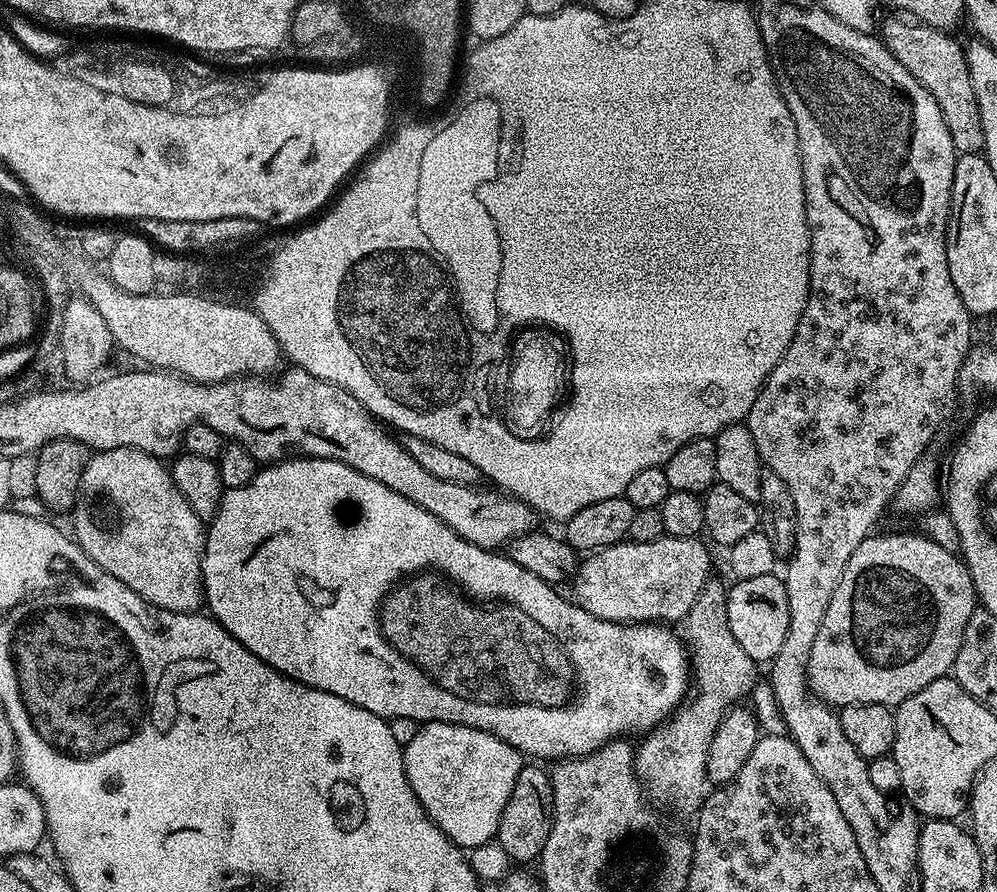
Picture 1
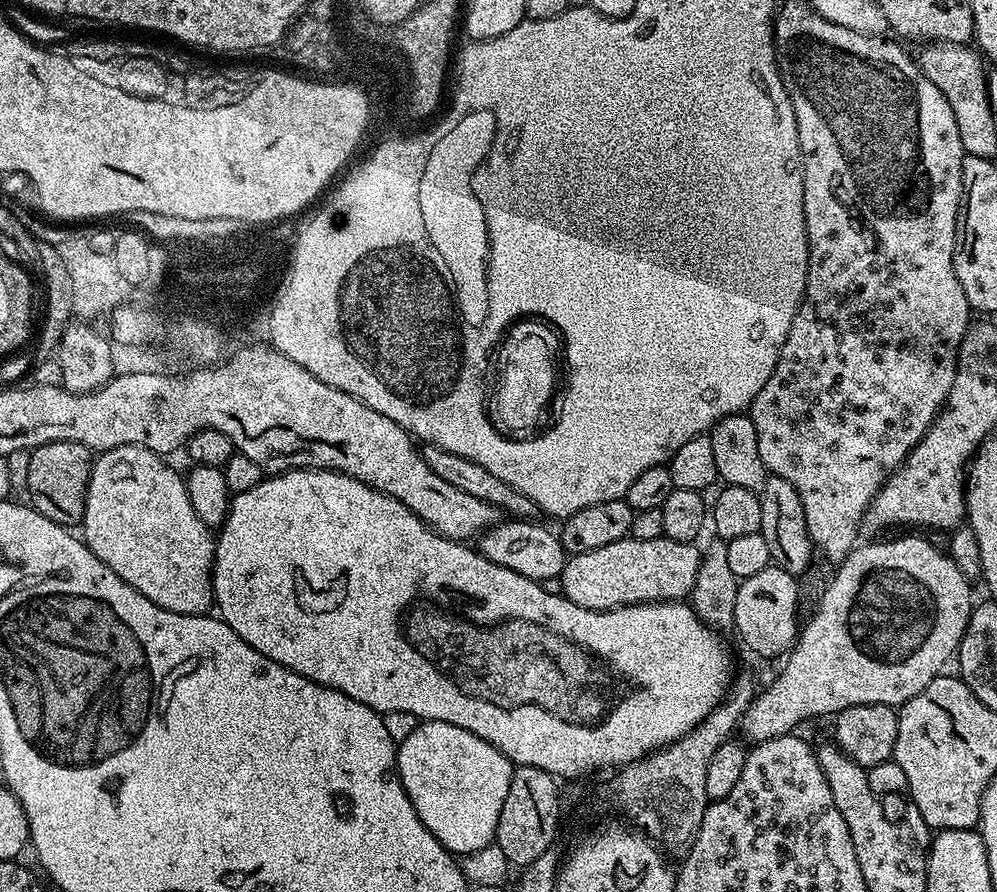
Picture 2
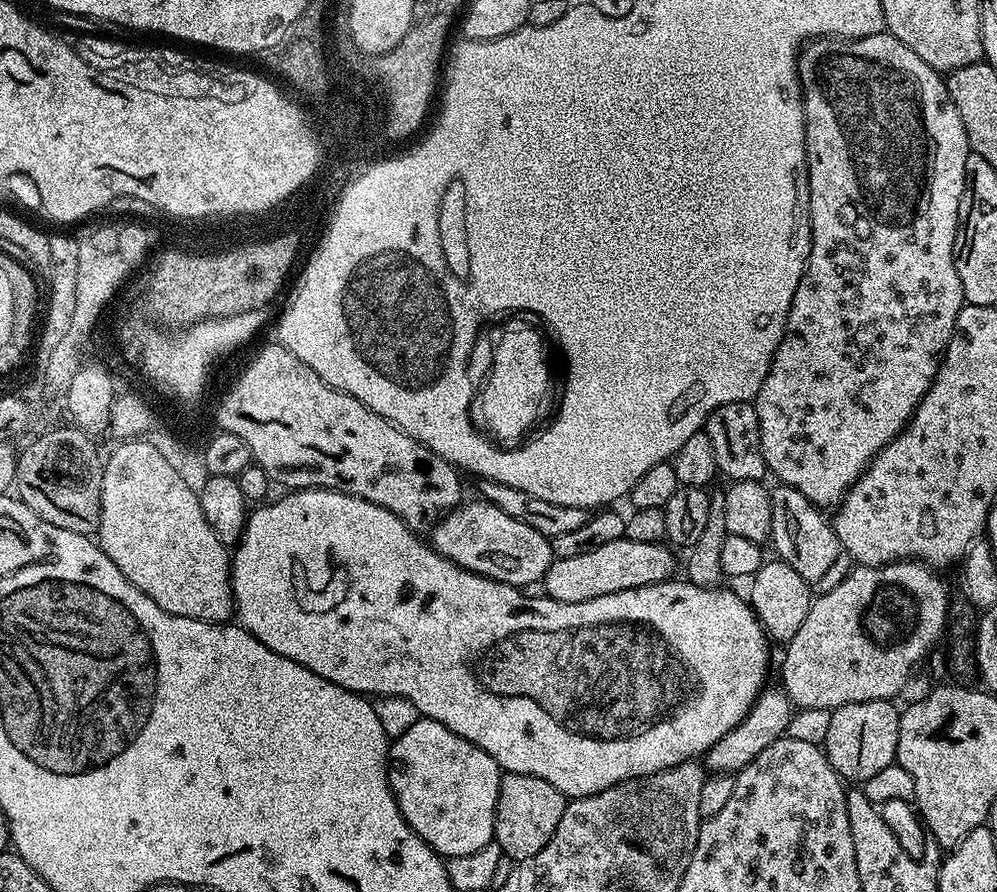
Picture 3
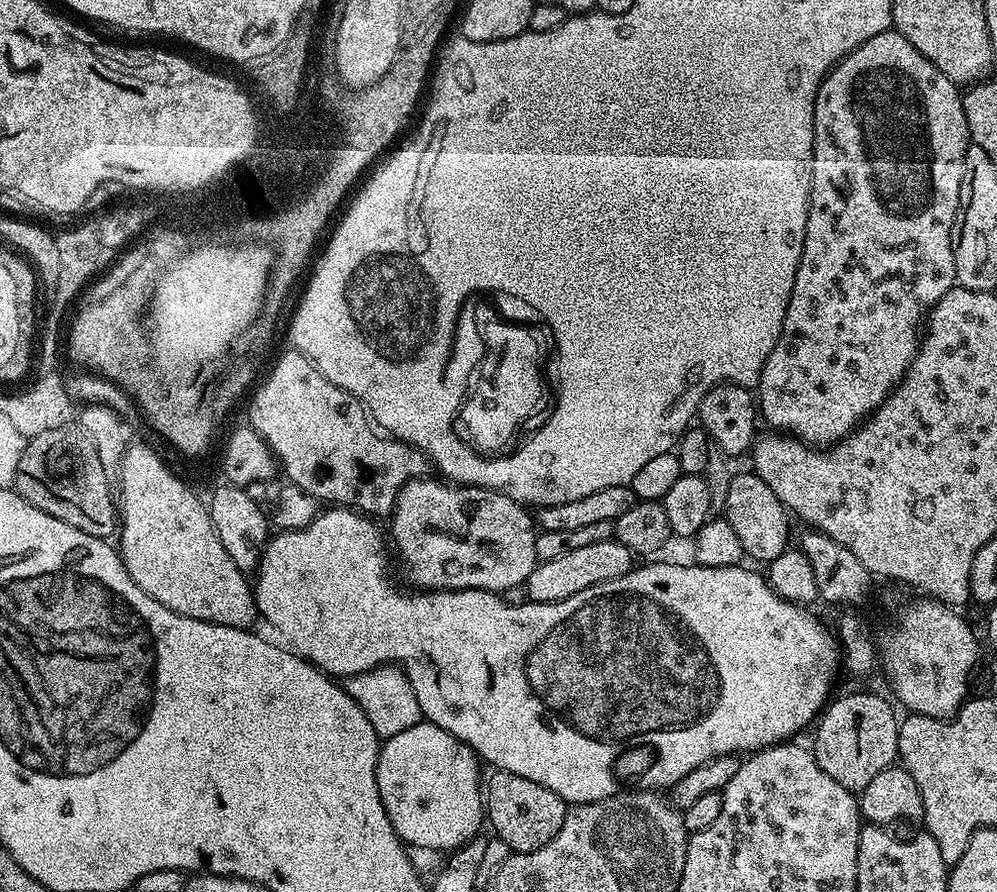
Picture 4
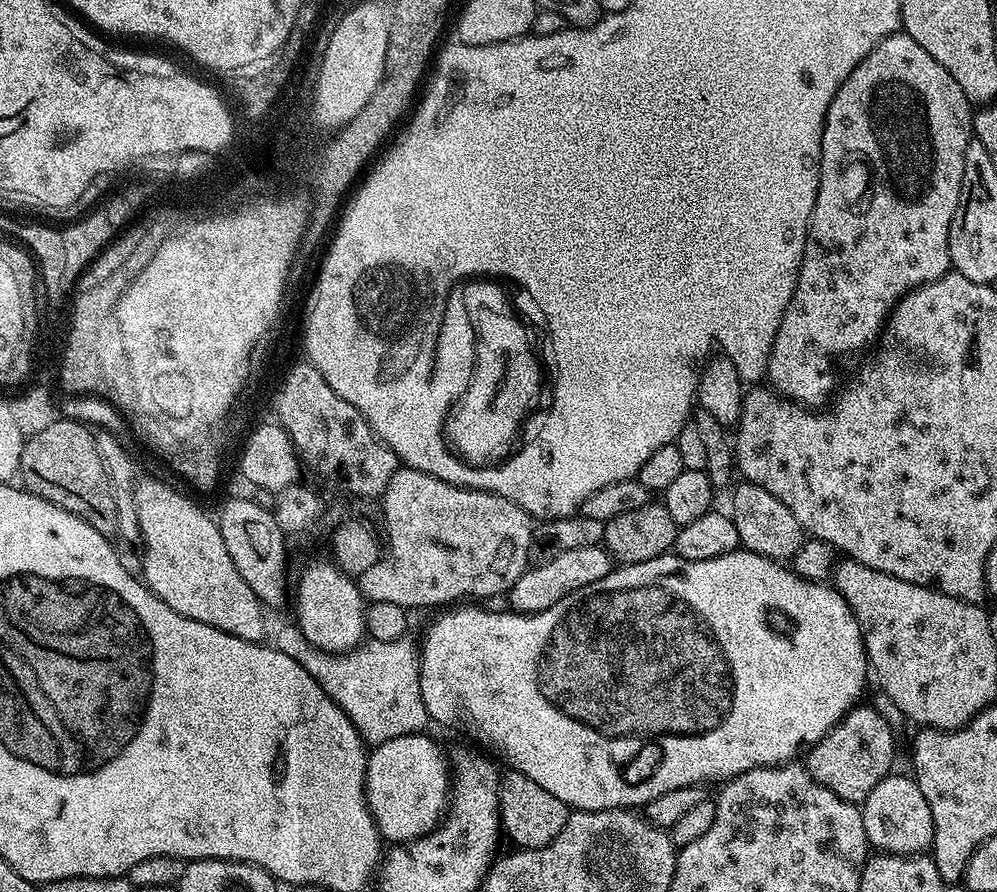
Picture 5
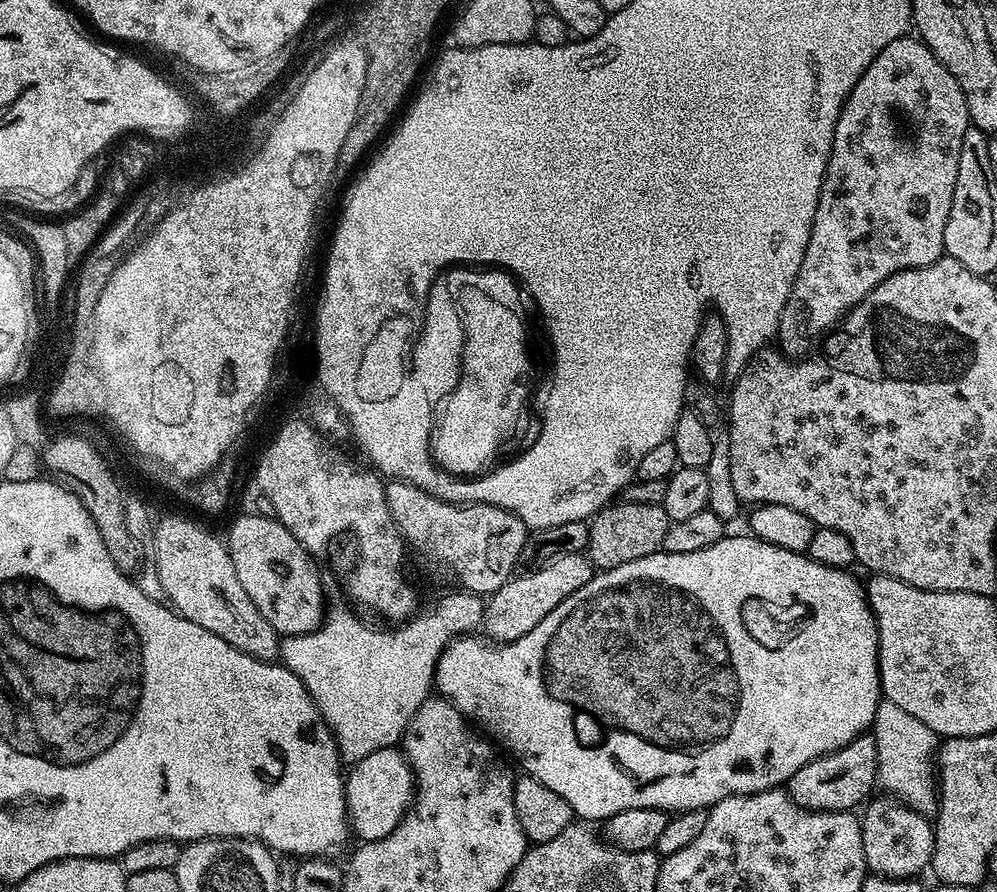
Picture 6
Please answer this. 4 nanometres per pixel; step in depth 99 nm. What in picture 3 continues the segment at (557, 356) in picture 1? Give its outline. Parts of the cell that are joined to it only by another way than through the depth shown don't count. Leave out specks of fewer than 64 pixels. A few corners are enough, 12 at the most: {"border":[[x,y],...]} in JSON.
{"border":[[510,321],[472,397],[473,424],[515,448],[547,414],[543,334]]}

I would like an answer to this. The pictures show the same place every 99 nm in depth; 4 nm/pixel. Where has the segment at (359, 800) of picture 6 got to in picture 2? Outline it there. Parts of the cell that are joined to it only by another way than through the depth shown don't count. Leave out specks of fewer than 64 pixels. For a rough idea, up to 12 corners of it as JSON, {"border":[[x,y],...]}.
{"border":[[425,720],[396,773],[422,826],[460,858],[495,841],[514,765]]}

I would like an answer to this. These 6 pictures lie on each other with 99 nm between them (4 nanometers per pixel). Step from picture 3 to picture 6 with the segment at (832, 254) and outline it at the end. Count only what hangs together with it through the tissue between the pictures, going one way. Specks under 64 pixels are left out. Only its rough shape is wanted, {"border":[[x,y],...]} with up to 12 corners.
{"border":[[915,35],[834,126],[776,331],[807,357],[945,255],[966,98]]}

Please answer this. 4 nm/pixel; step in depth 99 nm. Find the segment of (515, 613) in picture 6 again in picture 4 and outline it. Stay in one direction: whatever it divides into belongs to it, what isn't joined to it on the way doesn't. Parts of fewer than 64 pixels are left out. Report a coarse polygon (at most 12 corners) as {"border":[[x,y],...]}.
{"border":[[616,539],[539,561],[527,599],[565,600],[632,571]]}

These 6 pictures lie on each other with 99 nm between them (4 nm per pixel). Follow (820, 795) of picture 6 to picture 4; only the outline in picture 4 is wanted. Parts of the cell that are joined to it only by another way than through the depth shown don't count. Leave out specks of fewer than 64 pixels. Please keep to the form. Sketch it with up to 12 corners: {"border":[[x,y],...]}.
{"border":[[872,692],[823,709],[816,761],[859,794],[897,763],[898,715]]}

